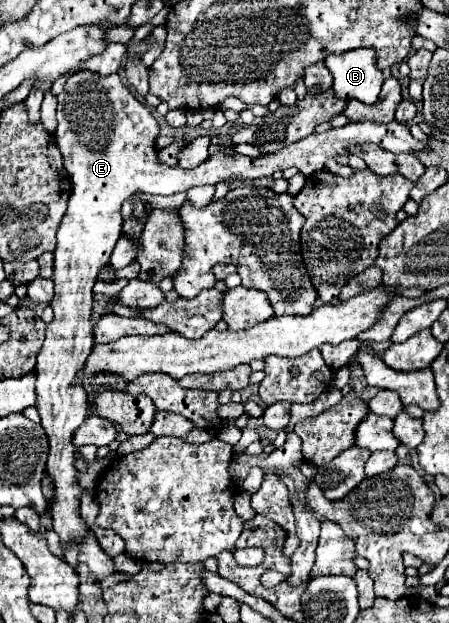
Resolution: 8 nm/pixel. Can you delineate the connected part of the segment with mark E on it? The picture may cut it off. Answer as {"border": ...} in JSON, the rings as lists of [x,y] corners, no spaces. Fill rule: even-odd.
{"border":[[[80,70],[76,74],[70,74],[66,80],[66,86],[62,90],[62,94],[58,96],[58,128],[54,132],[56,138],[56,146],[62,152],[64,158],[64,168],[70,176],[70,184],[72,184],[72,192],[70,192],[70,200],[68,200],[68,210],[64,214],[64,220],[58,228],[56,240],[58,246],[54,250],[54,298],[50,302],[52,310],[54,310],[54,320],[46,326],[46,338],[42,344],[42,350],[38,352],[38,364],[36,364],[36,408],[38,414],[42,418],[42,428],[48,434],[50,440],[50,456],[48,456],[48,464],[46,464],[46,472],[52,480],[52,502],[50,502],[50,514],[52,514],[52,530],[60,536],[60,544],[64,548],[64,560],[76,570],[78,568],[78,554],[82,548],[82,538],[90,532],[88,524],[84,522],[84,518],[80,516],[80,496],[84,492],[84,488],[78,484],[78,470],[74,466],[76,458],[76,446],[72,444],[74,432],[84,424],[84,420],[88,418],[88,394],[82,386],[82,372],[84,372],[84,364],[92,352],[92,344],[94,344],[94,336],[92,336],[92,322],[90,322],[90,312],[92,312],[92,284],[98,276],[98,272],[102,270],[104,264],[108,264],[110,254],[120,238],[122,232],[122,202],[128,200],[134,192],[144,192],[144,194],[176,194],[176,192],[186,192],[190,186],[206,186],[206,184],[216,184],[222,182],[226,178],[238,176],[242,180],[256,180],[256,178],[264,178],[264,176],[272,176],[276,170],[286,170],[290,166],[296,166],[304,176],[312,176],[316,172],[320,172],[326,164],[326,160],[348,152],[346,148],[350,146],[362,146],[362,144],[378,144],[380,148],[400,154],[400,152],[416,152],[422,150],[426,144],[418,142],[412,138],[410,130],[406,124],[400,122],[388,122],[384,126],[374,124],[374,122],[360,122],[360,124],[346,124],[342,128],[330,128],[322,134],[310,134],[306,138],[302,138],[300,142],[294,142],[288,148],[282,148],[274,154],[266,154],[262,158],[248,158],[242,154],[222,154],[216,152],[212,154],[206,162],[202,162],[200,166],[192,168],[192,170],[184,170],[180,166],[176,168],[164,168],[156,162],[156,146],[154,140],[158,136],[158,122],[154,120],[154,116],[150,114],[150,110],[138,102],[132,92],[122,84],[118,74],[110,74],[110,76],[100,76],[96,72],[90,70]]]}

